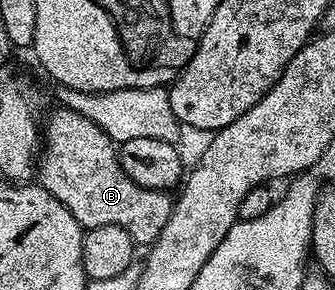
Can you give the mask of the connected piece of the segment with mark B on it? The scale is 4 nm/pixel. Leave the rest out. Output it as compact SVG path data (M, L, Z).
M57 106L52 116L47 116L42 127L42 150L38 155L38 183L51 195L58 197L66 209L76 218L81 227L87 229L98 225L118 225L130 233L133 244L151 245L162 233L166 221L170 221L170 213L174 202L168 191L155 191L140 187L122 169L117 144L81 113L72 112L71 109Z

